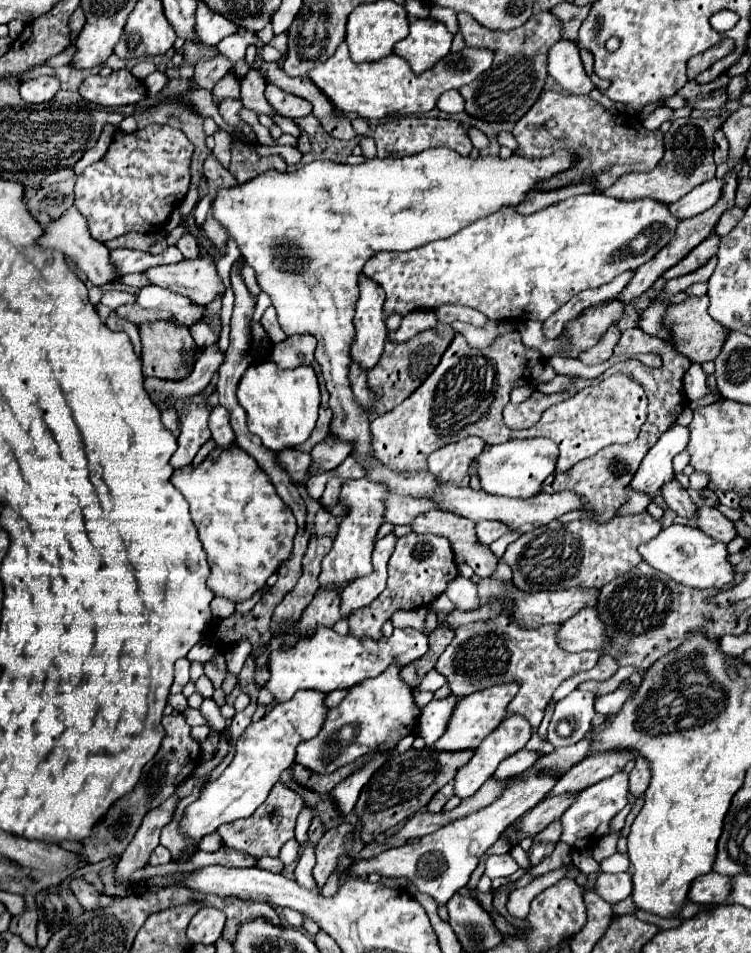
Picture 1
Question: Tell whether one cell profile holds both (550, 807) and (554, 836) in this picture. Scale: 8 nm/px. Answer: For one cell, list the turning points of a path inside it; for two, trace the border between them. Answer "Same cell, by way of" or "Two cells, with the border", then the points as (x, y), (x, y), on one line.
Two cells, with the border (533, 838), (534, 835), (537, 835), (540, 831), (543, 831), (550, 823), (553, 823), (555, 820), (560, 820)

